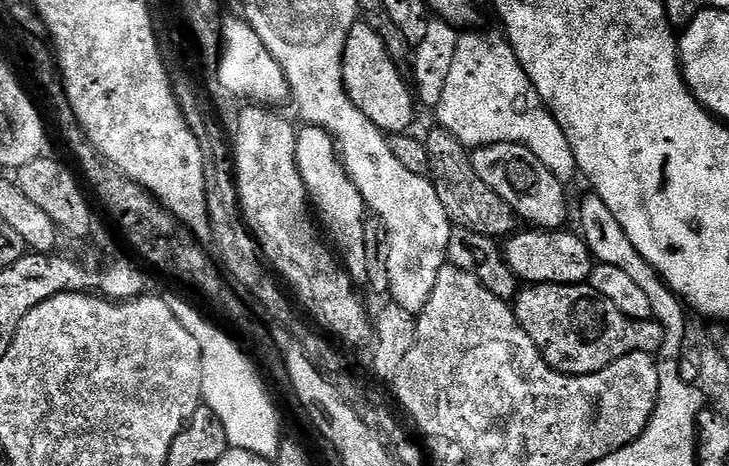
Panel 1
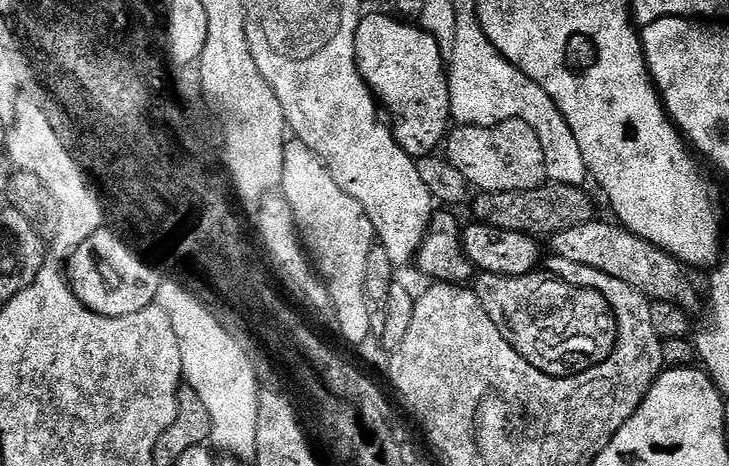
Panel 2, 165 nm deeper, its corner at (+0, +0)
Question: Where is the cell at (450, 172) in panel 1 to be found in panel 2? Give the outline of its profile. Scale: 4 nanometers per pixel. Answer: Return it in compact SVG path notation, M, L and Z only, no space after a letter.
M550 182L534 190L479 193L478 198L475 197L472 202L475 214L473 217L492 228L551 238L562 230L582 225L595 217L594 204L584 191L583 187Z

